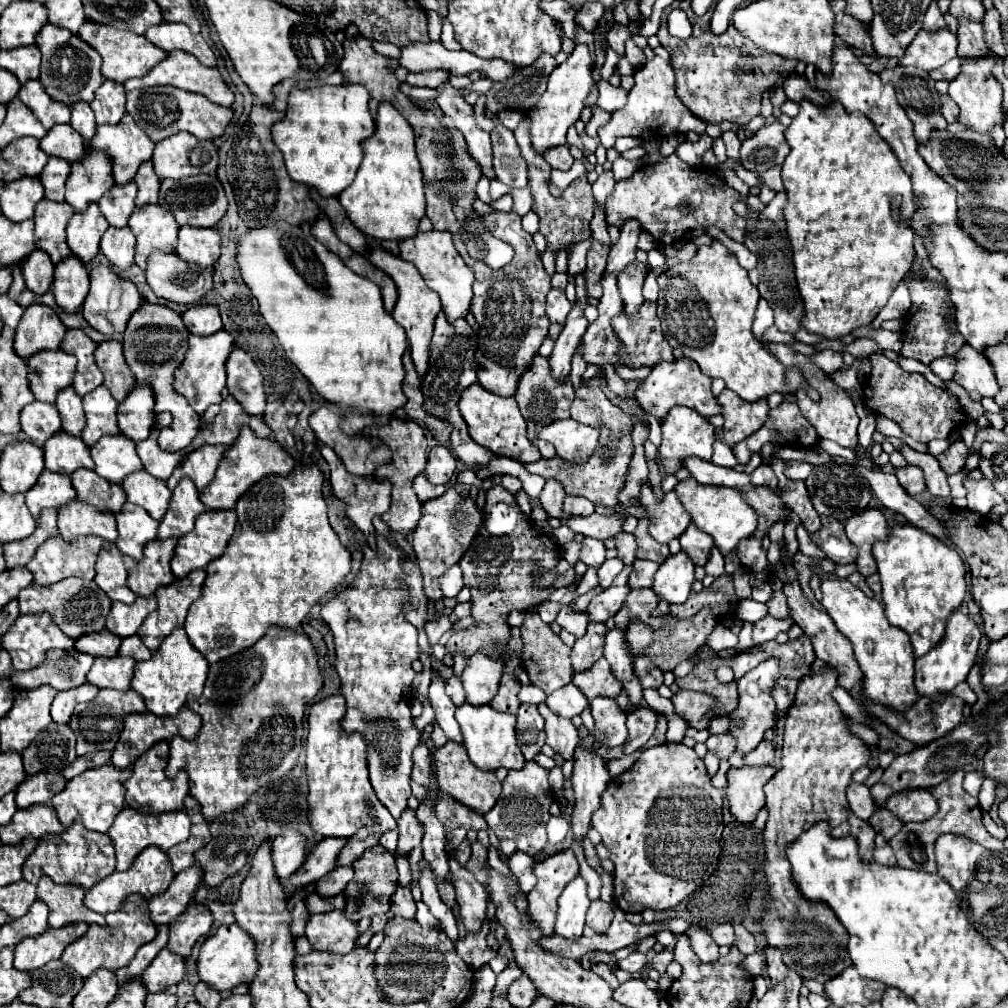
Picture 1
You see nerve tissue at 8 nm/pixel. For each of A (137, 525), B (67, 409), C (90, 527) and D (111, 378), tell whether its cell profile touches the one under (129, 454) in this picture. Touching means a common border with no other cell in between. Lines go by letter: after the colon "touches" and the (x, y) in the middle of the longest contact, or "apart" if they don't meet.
A: apart
B: apart
C: apart
D: apart

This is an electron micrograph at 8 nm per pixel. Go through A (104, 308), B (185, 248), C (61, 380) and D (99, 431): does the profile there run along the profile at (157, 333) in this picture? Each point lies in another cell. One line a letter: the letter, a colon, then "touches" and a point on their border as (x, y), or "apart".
A: touches (130, 315)
B: apart
C: apart
D: apart

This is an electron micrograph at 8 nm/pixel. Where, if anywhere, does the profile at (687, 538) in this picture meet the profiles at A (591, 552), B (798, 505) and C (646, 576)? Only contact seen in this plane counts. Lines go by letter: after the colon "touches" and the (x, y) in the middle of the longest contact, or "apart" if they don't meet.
A: apart
B: apart
C: apart

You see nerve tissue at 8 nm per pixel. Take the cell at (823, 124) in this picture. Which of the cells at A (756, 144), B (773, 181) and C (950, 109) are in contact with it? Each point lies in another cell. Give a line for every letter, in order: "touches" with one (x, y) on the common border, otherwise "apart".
A: touches (788, 146)
B: touches (782, 177)
C: apart

